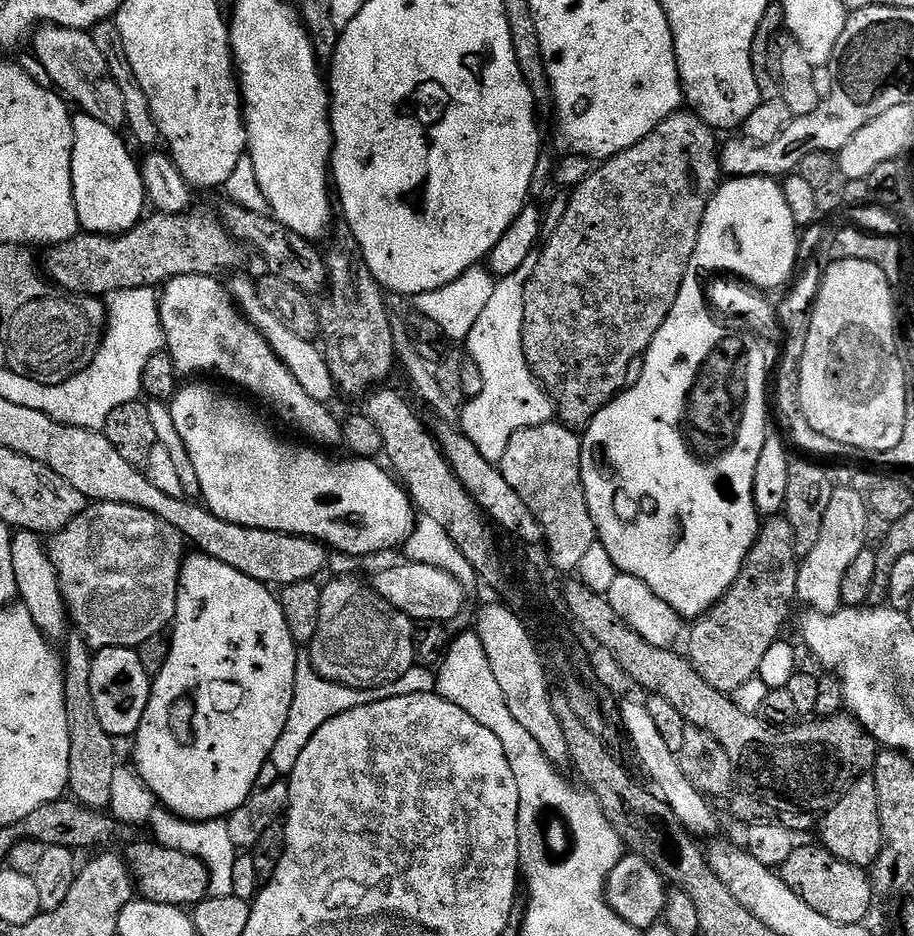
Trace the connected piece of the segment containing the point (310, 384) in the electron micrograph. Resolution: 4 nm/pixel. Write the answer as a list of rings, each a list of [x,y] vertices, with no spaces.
[[[236,274],[231,277],[233,280],[232,284],[230,283],[230,291],[233,300],[236,301],[252,325],[268,339],[268,345],[275,350],[278,358],[290,370],[290,374],[294,374],[294,378],[298,378],[302,390],[306,390],[306,394],[310,394],[310,398],[314,398],[319,404],[332,402],[332,399],[338,396],[338,389],[335,378],[330,374],[330,366],[326,362],[323,351],[319,347],[316,349],[317,345],[313,341],[298,338],[298,334],[286,330],[286,326],[282,326],[282,322],[278,322],[278,318],[274,318],[274,314],[270,314],[270,310],[266,310],[266,306],[262,306],[256,293],[255,283],[240,275],[244,274]]]

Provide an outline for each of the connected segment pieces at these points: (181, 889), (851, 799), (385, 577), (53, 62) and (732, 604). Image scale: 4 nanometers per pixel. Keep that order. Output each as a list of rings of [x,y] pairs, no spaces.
[[[155,842],[131,844],[127,845],[129,848],[128,852],[126,851],[126,859],[128,869],[132,871],[132,883],[139,899],[175,908],[195,906],[209,899],[210,874],[201,860],[190,854],[182,854],[182,850],[170,850]]]
[[[870,774],[860,776],[848,787],[844,797],[823,813],[822,819],[819,843],[823,848],[842,858],[842,862],[851,862],[865,870],[871,869],[884,845],[878,818],[876,779]]]
[[[411,562],[384,568],[370,580],[380,599],[406,614],[413,622],[452,622],[464,611],[466,589],[446,570]]]
[[[42,24],[35,29],[35,40],[34,53],[38,62],[46,66],[55,91],[67,97],[73,105],[76,103],[83,115],[98,118],[98,122],[117,130],[125,127],[126,101],[122,99],[122,90],[118,90],[118,82],[114,82],[114,74],[110,74],[110,66],[106,66],[106,58],[102,58],[98,46],[94,46],[91,31]]]
[[[768,518],[744,559],[738,578],[710,611],[695,621],[686,655],[694,670],[714,690],[736,694],[743,684],[757,679],[766,650],[781,639],[792,603],[797,603],[796,583],[800,569],[794,530],[787,518]]]

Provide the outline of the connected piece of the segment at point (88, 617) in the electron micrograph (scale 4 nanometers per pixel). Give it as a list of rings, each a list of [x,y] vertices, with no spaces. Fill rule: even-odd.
[[[114,502],[89,503],[84,512],[78,514],[78,518],[74,518],[74,522],[70,522],[70,526],[66,526],[61,532],[55,533],[47,541],[46,547],[48,557],[52,560],[52,565],[56,567],[56,573],[60,579],[60,593],[64,595],[64,607],[68,611],[75,631],[84,637],[89,648],[93,650],[102,648],[139,649],[140,644],[146,642],[146,638],[161,635],[175,621],[176,595],[180,589],[180,571],[186,559],[186,551],[184,552],[186,541],[181,532],[174,530],[174,526],[170,526],[170,522],[150,514],[150,510],[142,510],[138,506],[130,506],[129,504],[115,504]]]

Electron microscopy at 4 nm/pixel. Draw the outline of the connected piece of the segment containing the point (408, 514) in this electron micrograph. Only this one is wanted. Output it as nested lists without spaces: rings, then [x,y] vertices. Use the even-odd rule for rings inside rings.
[[[188,382],[185,388],[184,385],[177,387],[170,407],[174,426],[182,442],[186,442],[186,454],[190,454],[190,462],[194,462],[202,503],[209,512],[238,526],[305,536],[327,546],[333,553],[345,552],[348,556],[372,556],[375,552],[399,549],[415,530],[417,509],[407,488],[387,467],[379,468],[372,458],[335,460],[319,447],[287,444],[256,417],[250,405],[227,396],[212,384],[200,383],[204,382]]]

